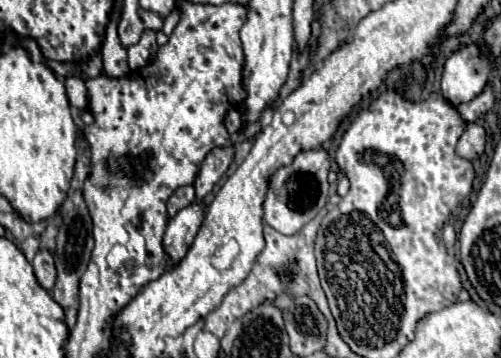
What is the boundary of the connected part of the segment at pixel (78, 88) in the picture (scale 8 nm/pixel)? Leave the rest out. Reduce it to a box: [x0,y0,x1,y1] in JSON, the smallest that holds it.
[66,77,88,110]

